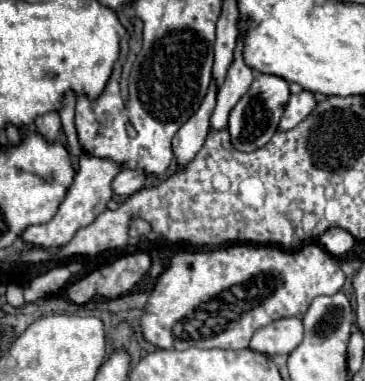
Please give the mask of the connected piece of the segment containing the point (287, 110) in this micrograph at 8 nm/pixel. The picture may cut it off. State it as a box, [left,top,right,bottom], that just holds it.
[278,91,316,131]

